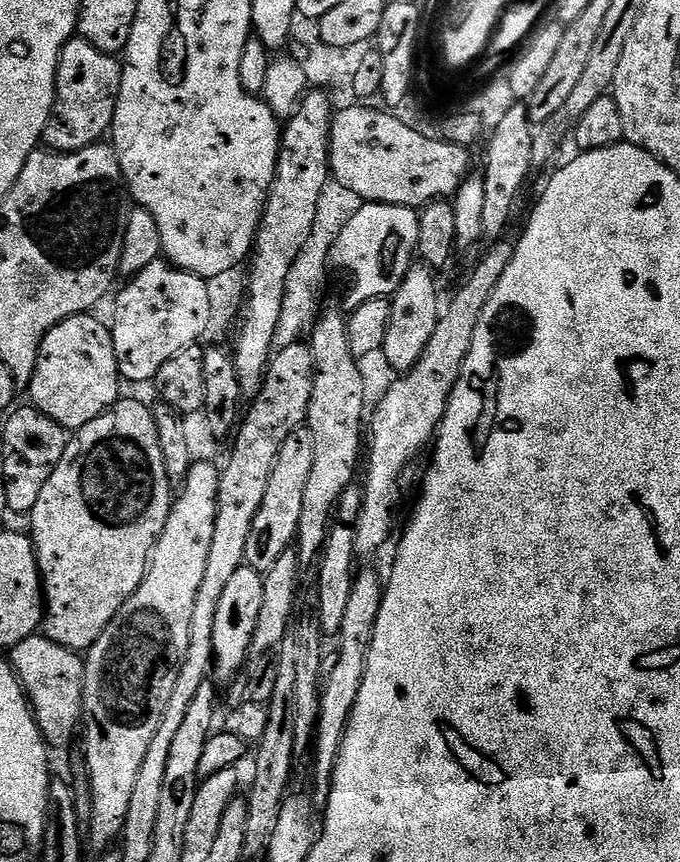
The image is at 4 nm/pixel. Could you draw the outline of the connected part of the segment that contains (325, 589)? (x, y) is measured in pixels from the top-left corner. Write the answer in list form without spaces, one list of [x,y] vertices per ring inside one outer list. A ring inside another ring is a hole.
[[[351,486],[340,496],[338,505],[338,520],[333,523],[320,554],[316,572],[316,608],[315,615],[320,618],[320,628],[325,637],[336,638],[340,635],[342,617],[346,614],[346,606],[350,603],[350,590],[354,579],[352,563],[358,560],[356,555],[356,529],[353,527],[359,521],[360,509],[364,506],[364,494],[359,487]]]

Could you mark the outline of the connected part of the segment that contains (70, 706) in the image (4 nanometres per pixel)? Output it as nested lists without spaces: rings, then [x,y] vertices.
[[[43,634],[22,638],[10,650],[12,669],[20,679],[24,694],[32,706],[38,730],[49,749],[71,749],[72,739],[77,739],[84,710],[84,660],[72,648],[58,646]]]

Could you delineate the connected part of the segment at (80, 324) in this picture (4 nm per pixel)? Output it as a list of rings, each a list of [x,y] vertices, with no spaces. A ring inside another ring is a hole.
[[[92,314],[71,316],[46,334],[30,385],[34,407],[66,430],[94,422],[94,418],[122,396],[122,377],[114,354],[111,327],[94,317]]]

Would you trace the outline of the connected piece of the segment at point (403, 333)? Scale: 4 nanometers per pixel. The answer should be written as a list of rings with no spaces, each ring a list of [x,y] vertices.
[[[413,266],[406,274],[402,286],[398,286],[396,295],[391,297],[392,321],[386,330],[386,342],[382,349],[382,357],[396,374],[409,372],[422,358],[426,350],[426,342],[430,342],[430,334],[434,334],[434,326],[438,326],[442,311],[442,299],[436,293],[436,280],[433,269],[427,266]]]

